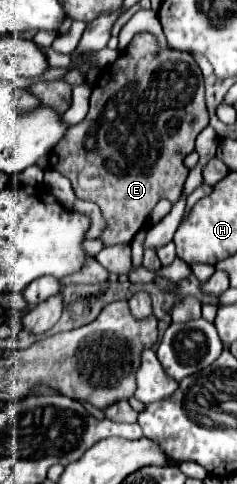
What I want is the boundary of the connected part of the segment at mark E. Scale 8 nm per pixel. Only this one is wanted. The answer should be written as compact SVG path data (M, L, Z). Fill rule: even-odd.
M138 33L126 51L100 73L90 95L90 111L86 119L64 133L50 153L50 167L72 181L72 189L78 199L92 201L100 207L106 221L106 229L102 233L106 239L102 241L104 247L130 243L162 197L174 203L182 195L182 187L188 177L184 157L194 151L194 139L206 125L208 109L204 101L204 79L194 57L160 47L158 37L152 33ZM84 171L88 171L88 179L92 181L90 189L78 183L78 175Z

